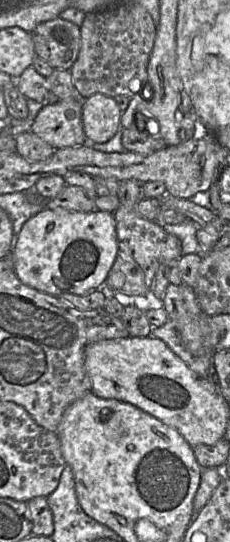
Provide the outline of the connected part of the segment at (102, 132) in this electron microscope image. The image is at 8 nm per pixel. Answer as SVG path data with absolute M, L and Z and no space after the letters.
M100 93L84 100L83 128L88 140L106 143L121 126L120 108L114 98Z

